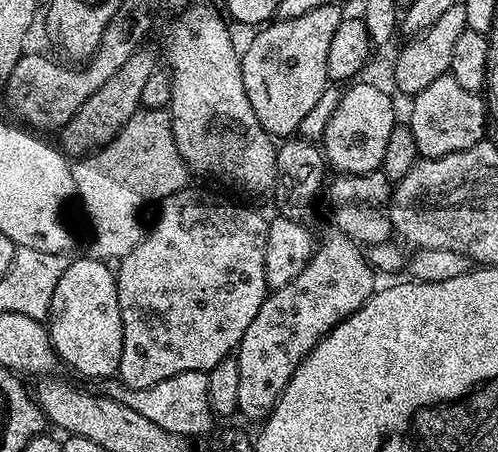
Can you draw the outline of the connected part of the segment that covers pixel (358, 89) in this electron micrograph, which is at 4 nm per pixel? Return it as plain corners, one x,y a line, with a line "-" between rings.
352,83
343,90
341,102
326,124
322,138
322,152
327,164
341,174
375,173
380,169
382,155
386,155
386,142
397,124
391,96
378,87

